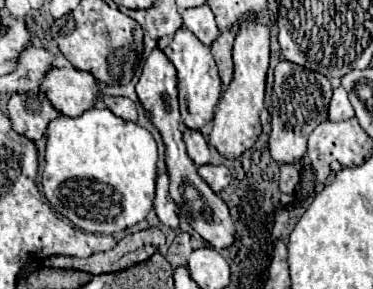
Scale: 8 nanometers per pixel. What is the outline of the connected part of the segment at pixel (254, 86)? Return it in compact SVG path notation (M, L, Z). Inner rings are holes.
M255 18L245 20L239 26L239 34L235 38L232 58L234 63L233 80L217 102L213 130L207 138L209 146L213 146L225 158L241 156L245 150L249 150L257 142L257 138L261 134L259 114L263 110L265 74L269 68L269 28Z

